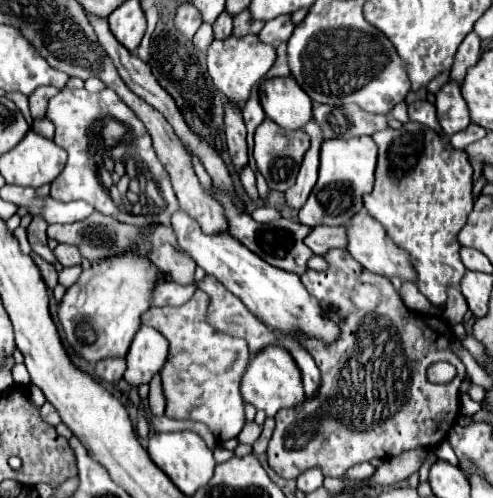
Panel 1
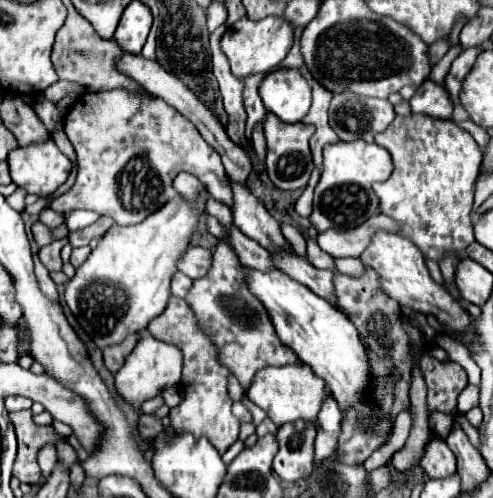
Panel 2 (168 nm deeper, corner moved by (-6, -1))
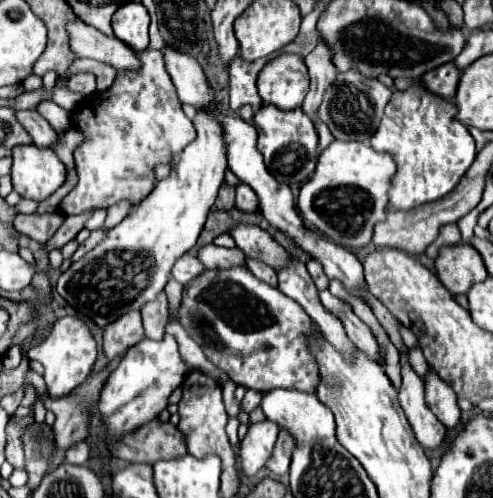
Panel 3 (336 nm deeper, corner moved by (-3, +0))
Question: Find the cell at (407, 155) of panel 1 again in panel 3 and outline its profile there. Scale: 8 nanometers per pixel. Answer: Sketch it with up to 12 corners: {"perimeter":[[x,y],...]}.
{"perimeter":[[395,90],[371,136],[395,210],[449,194],[477,150],[455,104]]}

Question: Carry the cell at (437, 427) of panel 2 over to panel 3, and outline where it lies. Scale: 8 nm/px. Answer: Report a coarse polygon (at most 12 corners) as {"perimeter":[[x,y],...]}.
{"perimeter":[[421,348],[409,350],[409,362],[423,382],[429,368]]}

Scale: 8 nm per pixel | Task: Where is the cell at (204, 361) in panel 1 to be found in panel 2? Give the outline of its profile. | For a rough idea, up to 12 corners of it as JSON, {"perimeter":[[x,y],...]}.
{"perimeter":[[184,299],[150,321],[150,335],[184,355],[176,433],[224,453],[240,431],[218,347]]}

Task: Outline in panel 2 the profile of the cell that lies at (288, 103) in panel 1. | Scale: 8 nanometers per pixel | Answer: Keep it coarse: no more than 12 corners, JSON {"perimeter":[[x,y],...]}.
{"perimeter":[[278,69],[260,85],[266,109],[302,121],[312,89],[298,69]]}

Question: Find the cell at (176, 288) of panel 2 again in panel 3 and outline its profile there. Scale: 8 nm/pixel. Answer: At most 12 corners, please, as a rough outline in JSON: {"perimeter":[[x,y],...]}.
{"perimeter":[[187,252],[175,262],[171,276],[187,284],[199,276],[203,266]]}

